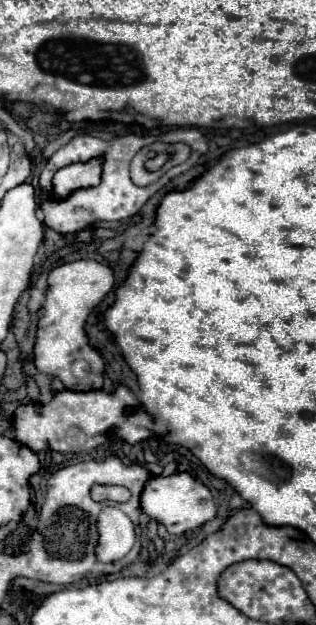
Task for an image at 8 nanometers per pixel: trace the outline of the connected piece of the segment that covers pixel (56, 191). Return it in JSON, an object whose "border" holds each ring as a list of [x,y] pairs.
{"border":[[[91,159],[91,163],[71,163],[71,167],[59,169],[51,181],[51,199],[67,199],[71,191],[79,191],[83,187],[97,187],[101,171],[103,163],[99,163],[99,159]]]}

